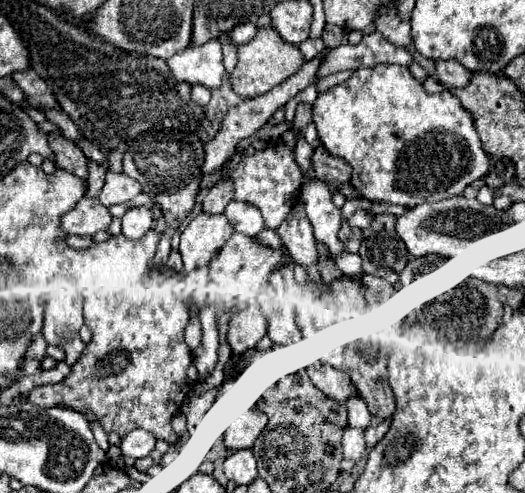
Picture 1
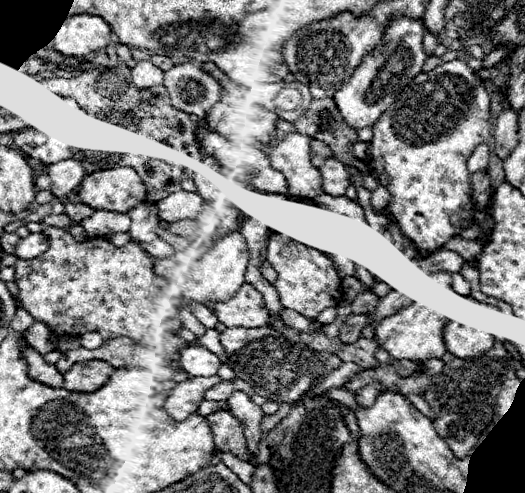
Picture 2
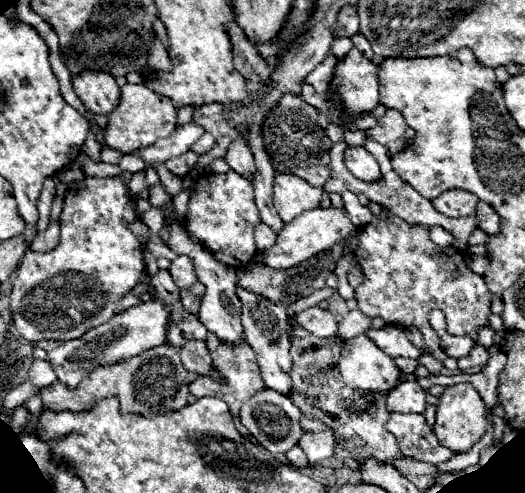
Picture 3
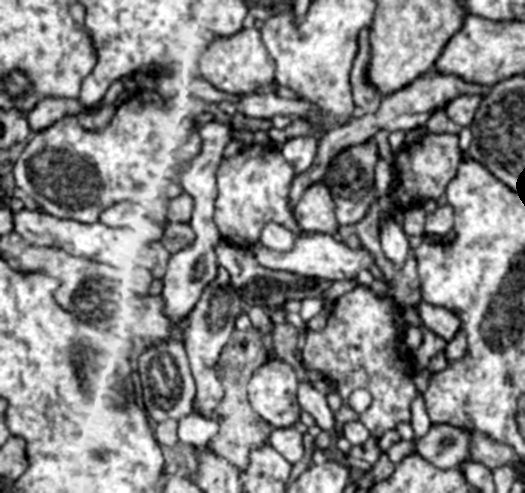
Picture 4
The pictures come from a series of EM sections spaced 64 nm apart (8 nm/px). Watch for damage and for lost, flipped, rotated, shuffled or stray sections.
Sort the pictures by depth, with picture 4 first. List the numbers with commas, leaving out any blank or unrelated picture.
4, 3, 2, 1

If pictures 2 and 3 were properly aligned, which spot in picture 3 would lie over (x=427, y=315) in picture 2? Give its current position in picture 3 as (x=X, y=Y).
(x=128, y=128)

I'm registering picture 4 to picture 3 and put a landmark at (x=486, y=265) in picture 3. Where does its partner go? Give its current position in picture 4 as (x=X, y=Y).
(x=432, y=388)

